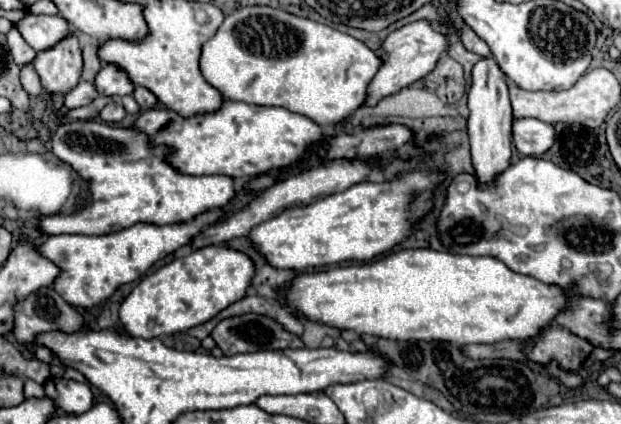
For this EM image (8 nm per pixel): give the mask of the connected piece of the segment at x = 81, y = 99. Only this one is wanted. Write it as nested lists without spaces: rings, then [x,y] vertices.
[[[81,80],[73,90],[69,90],[65,94],[65,108],[79,108],[79,106],[87,106],[91,100],[95,100],[99,94],[95,90],[95,86],[91,82],[85,82]]]

